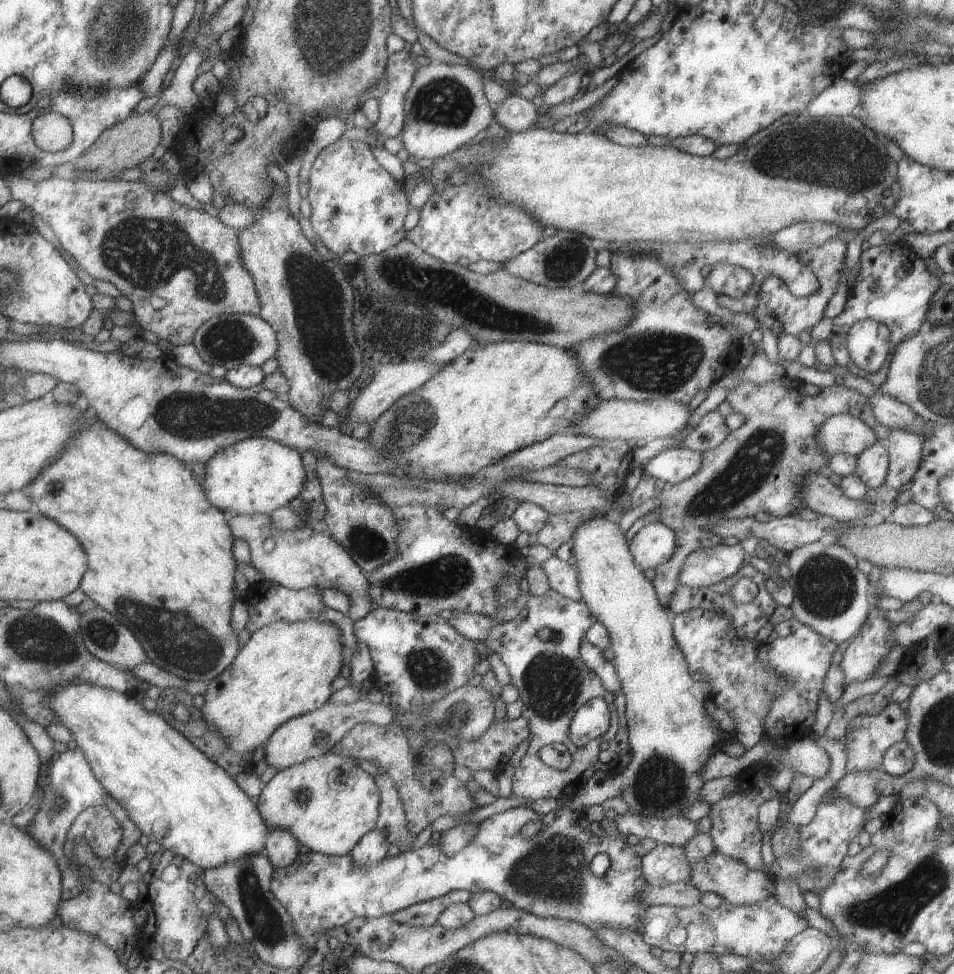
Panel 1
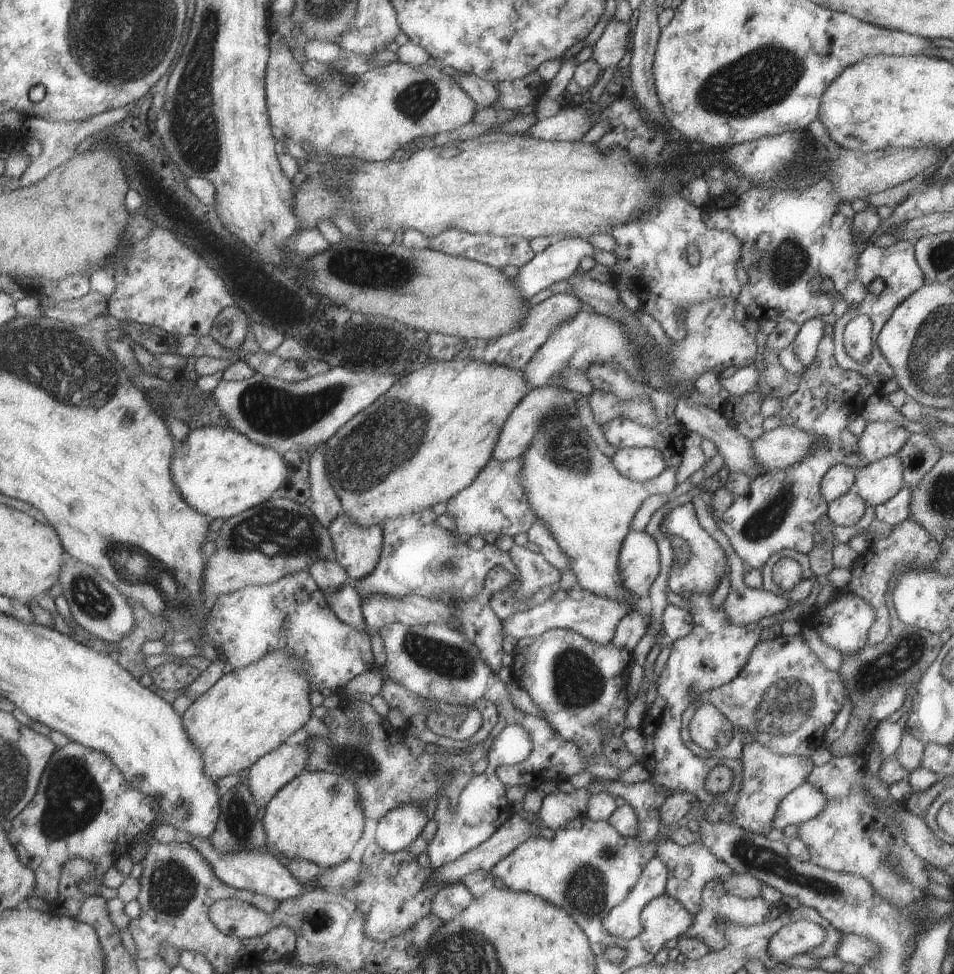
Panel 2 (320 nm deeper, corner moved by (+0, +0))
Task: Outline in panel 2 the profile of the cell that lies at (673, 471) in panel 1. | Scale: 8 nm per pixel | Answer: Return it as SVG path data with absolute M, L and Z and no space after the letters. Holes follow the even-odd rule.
M617 444L610 459L625 478L637 482L652 479L666 467L663 455L658 450L631 444Z

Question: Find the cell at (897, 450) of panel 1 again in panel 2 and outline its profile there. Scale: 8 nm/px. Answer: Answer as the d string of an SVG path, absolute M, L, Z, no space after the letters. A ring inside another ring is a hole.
M887 455L856 470L857 494L866 506L887 502L904 484L903 465L897 455Z

